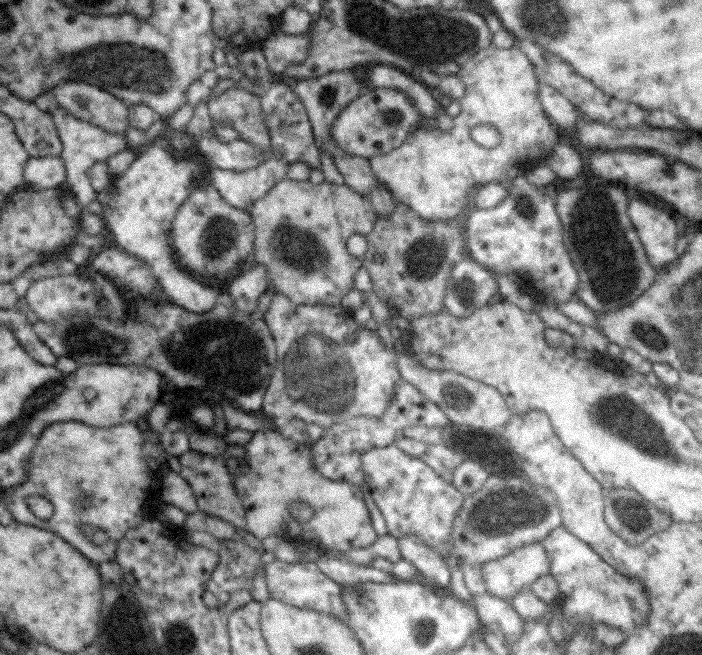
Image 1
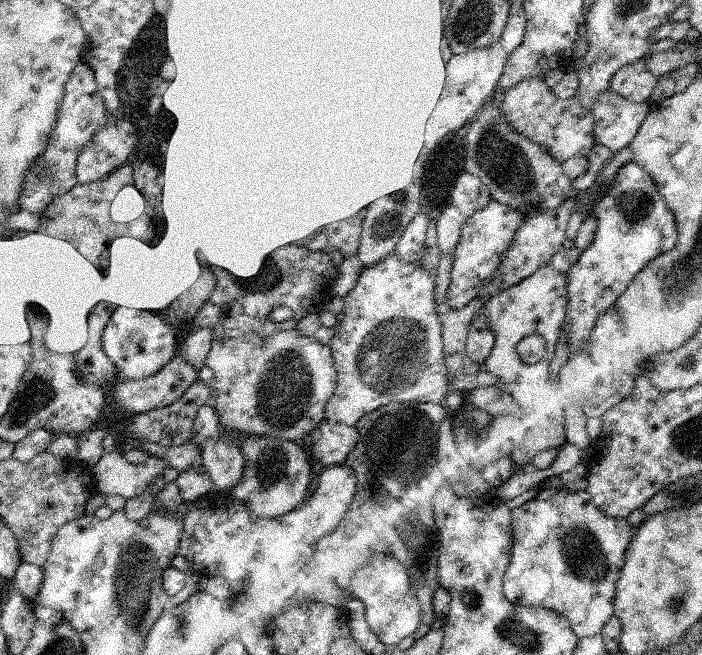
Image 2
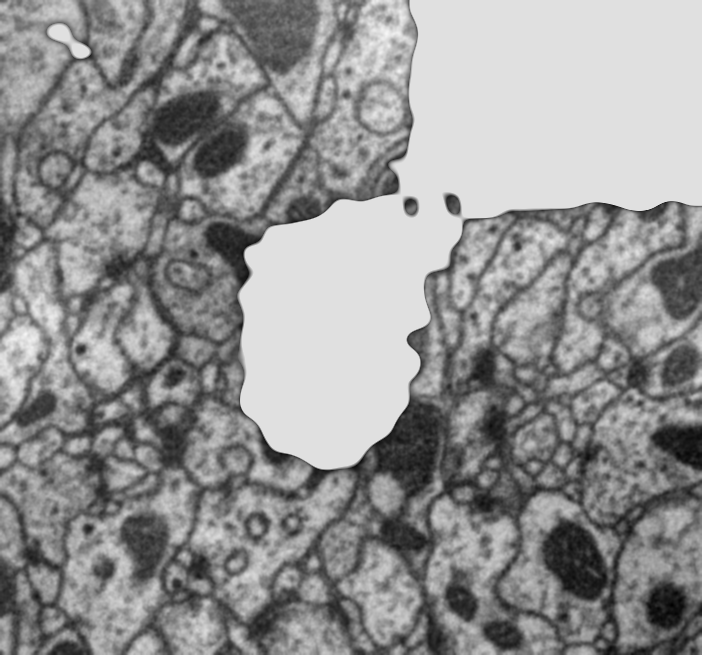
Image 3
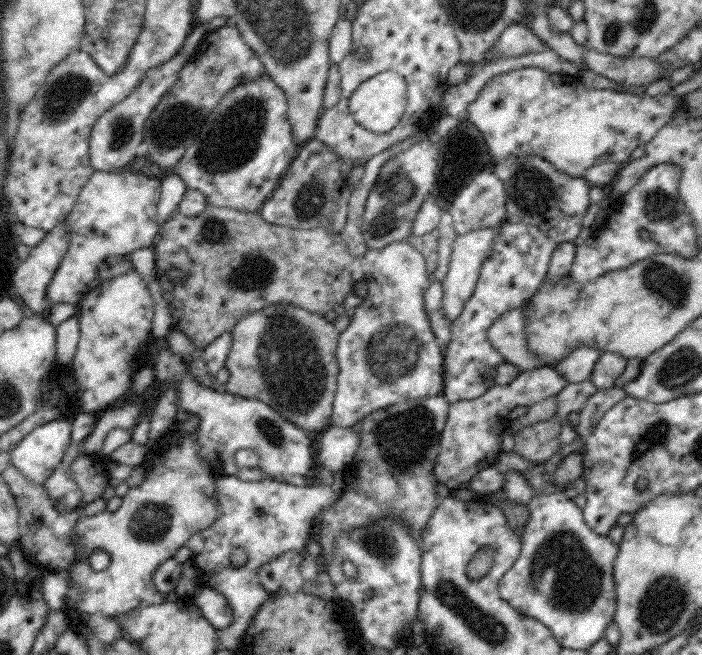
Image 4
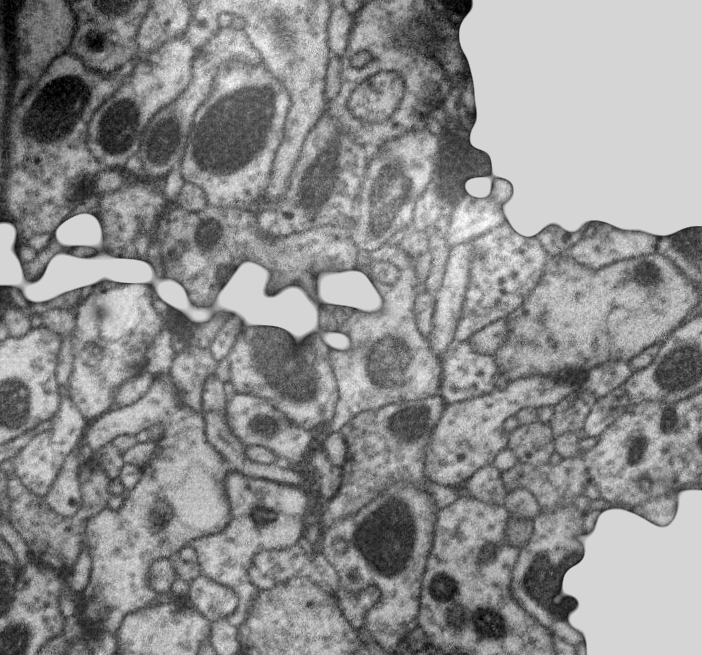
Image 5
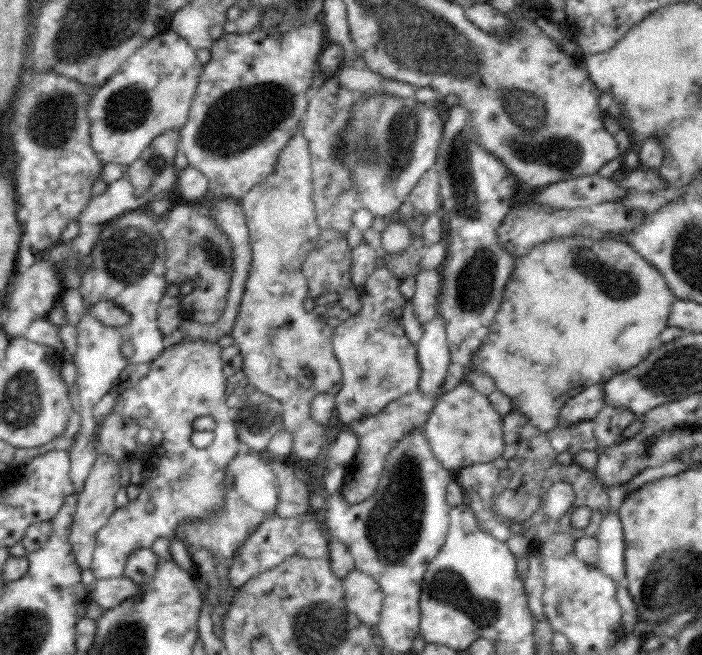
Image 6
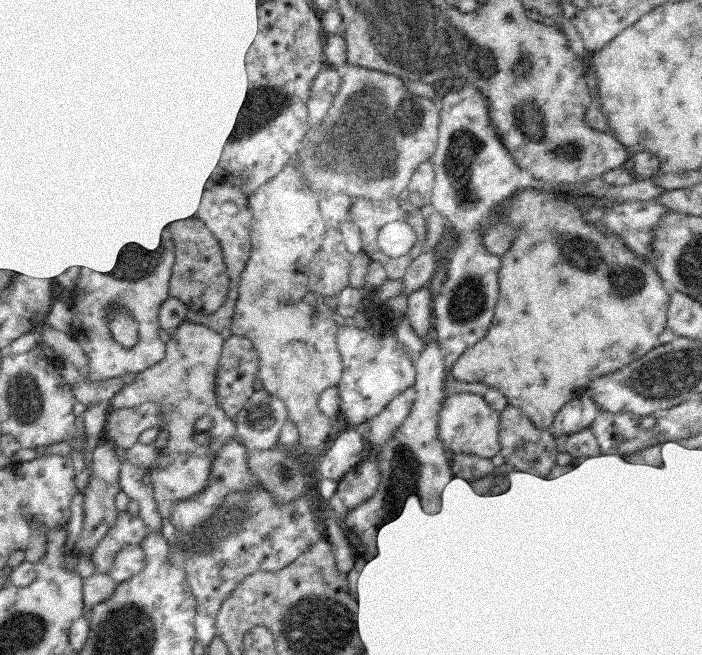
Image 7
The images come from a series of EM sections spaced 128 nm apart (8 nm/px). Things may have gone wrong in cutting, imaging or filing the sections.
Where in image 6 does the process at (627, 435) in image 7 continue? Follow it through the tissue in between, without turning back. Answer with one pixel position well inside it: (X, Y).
(610, 424)

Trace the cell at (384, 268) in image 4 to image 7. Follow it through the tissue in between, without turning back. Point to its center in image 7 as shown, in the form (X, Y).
(377, 368)

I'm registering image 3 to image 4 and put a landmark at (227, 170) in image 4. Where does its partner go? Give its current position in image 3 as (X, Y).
(226, 171)

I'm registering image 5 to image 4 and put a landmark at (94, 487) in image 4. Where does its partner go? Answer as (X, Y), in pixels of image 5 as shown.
(95, 489)

